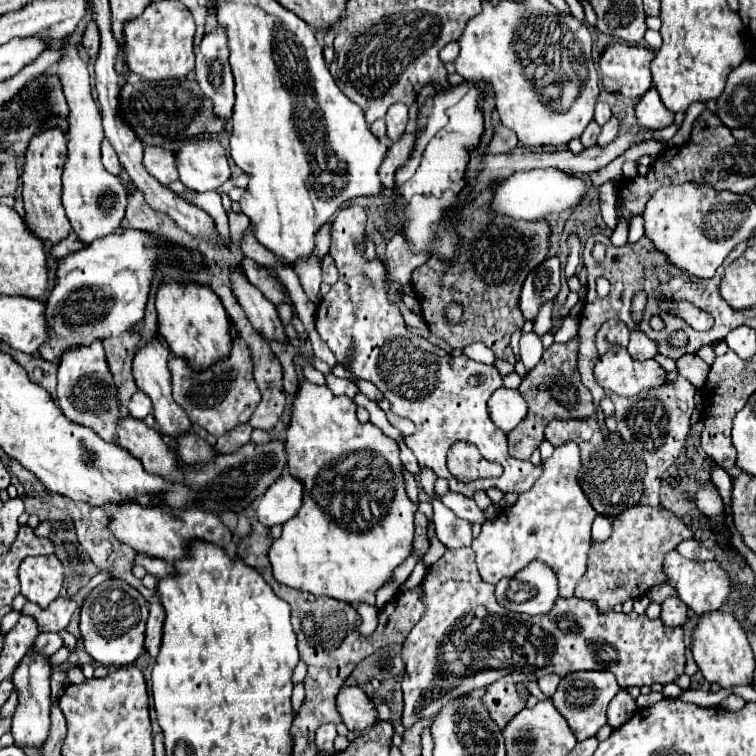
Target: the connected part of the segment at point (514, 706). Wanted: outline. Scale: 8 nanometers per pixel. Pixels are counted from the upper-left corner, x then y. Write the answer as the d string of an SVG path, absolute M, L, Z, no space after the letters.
M511 676L501 678L501 680L493 682L491 686L487 686L485 694L481 696L481 702L483 704L487 702L487 710L493 718L493 722L501 730L525 706L525 702L521 702L517 692L515 692L515 680Z

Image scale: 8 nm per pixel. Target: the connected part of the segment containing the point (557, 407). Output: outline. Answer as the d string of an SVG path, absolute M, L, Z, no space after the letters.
M577 338L569 340L567 344L553 344L543 352L541 362L533 370L529 370L529 374L523 378L519 392L529 404L527 418L523 418L523 422L511 434L507 434L509 452L515 454L515 458L529 460L535 448L545 439L545 426L553 418L589 418L595 414L591 392L581 384L575 360L577 360Z

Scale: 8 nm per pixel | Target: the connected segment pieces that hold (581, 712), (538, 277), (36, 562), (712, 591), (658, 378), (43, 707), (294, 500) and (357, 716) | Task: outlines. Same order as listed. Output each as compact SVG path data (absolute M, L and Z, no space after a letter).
M589 670L589 672L575 672L561 678L557 692L551 696L555 708L561 712L561 716L571 726L577 740L587 740L599 732L601 726L607 724L607 706L611 698L617 694L619 684L613 674L607 670Z
M557 256L547 258L535 270L531 270L531 274L525 278L519 300L519 308L525 320L535 320L541 304L557 296L559 278L561 278L561 264Z
M57 556L25 558L19 568L21 594L47 608L61 592L65 580L65 566Z
M671 550L665 556L665 582L671 584L677 590L677 596L695 612L695 614L705 614L711 610L719 610L721 604L725 602L729 590L731 590L731 580L727 578L727 574L719 568L719 564L715 560L705 560L705 562L697 562L697 560L687 560L681 554L677 554L675 550Z
M611 346L603 356L599 356L595 364L595 380L609 392L615 392L619 396L635 396L641 390L651 390L667 384L667 372L653 358L639 362L627 352L627 348Z
M27 654L11 678L15 688L19 690L19 706L13 714L13 728L11 728L11 734L19 748L23 746L41 748L49 736L49 726L51 726L49 722L49 696L51 696L49 676L51 676L49 660L39 654Z
M289 468L281 474L281 478L267 488L263 498L257 506L257 518L265 526L283 524L289 518L293 518L299 512L299 506L303 504L303 484L299 484L299 478L295 478Z
M343 686L337 694L337 710L349 730L363 732L375 722L377 710L373 700L359 686Z

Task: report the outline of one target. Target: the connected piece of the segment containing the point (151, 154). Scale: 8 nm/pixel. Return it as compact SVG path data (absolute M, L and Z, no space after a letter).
M145 146L143 166L163 186L169 186L171 182L179 180L177 158L175 158L175 152L171 152L171 150L165 150L165 148L159 148L159 146Z

